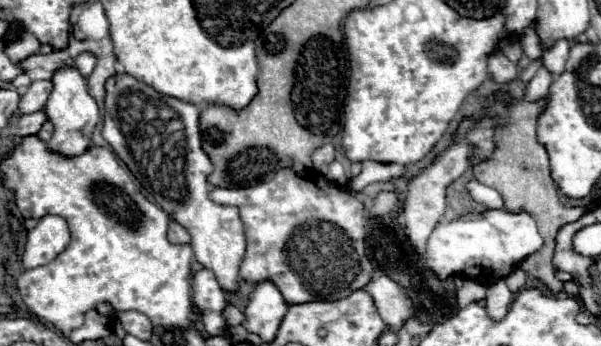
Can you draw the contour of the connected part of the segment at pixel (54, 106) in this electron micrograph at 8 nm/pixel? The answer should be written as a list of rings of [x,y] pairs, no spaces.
[[[62,67],[60,71],[54,73],[52,83],[54,83],[54,89],[46,101],[44,111],[48,119],[54,123],[54,135],[46,143],[46,147],[60,155],[70,155],[70,157],[82,155],[82,151],[86,151],[92,145],[92,133],[96,123],[100,121],[100,109],[88,93],[86,79],[78,73],[76,67]]]

